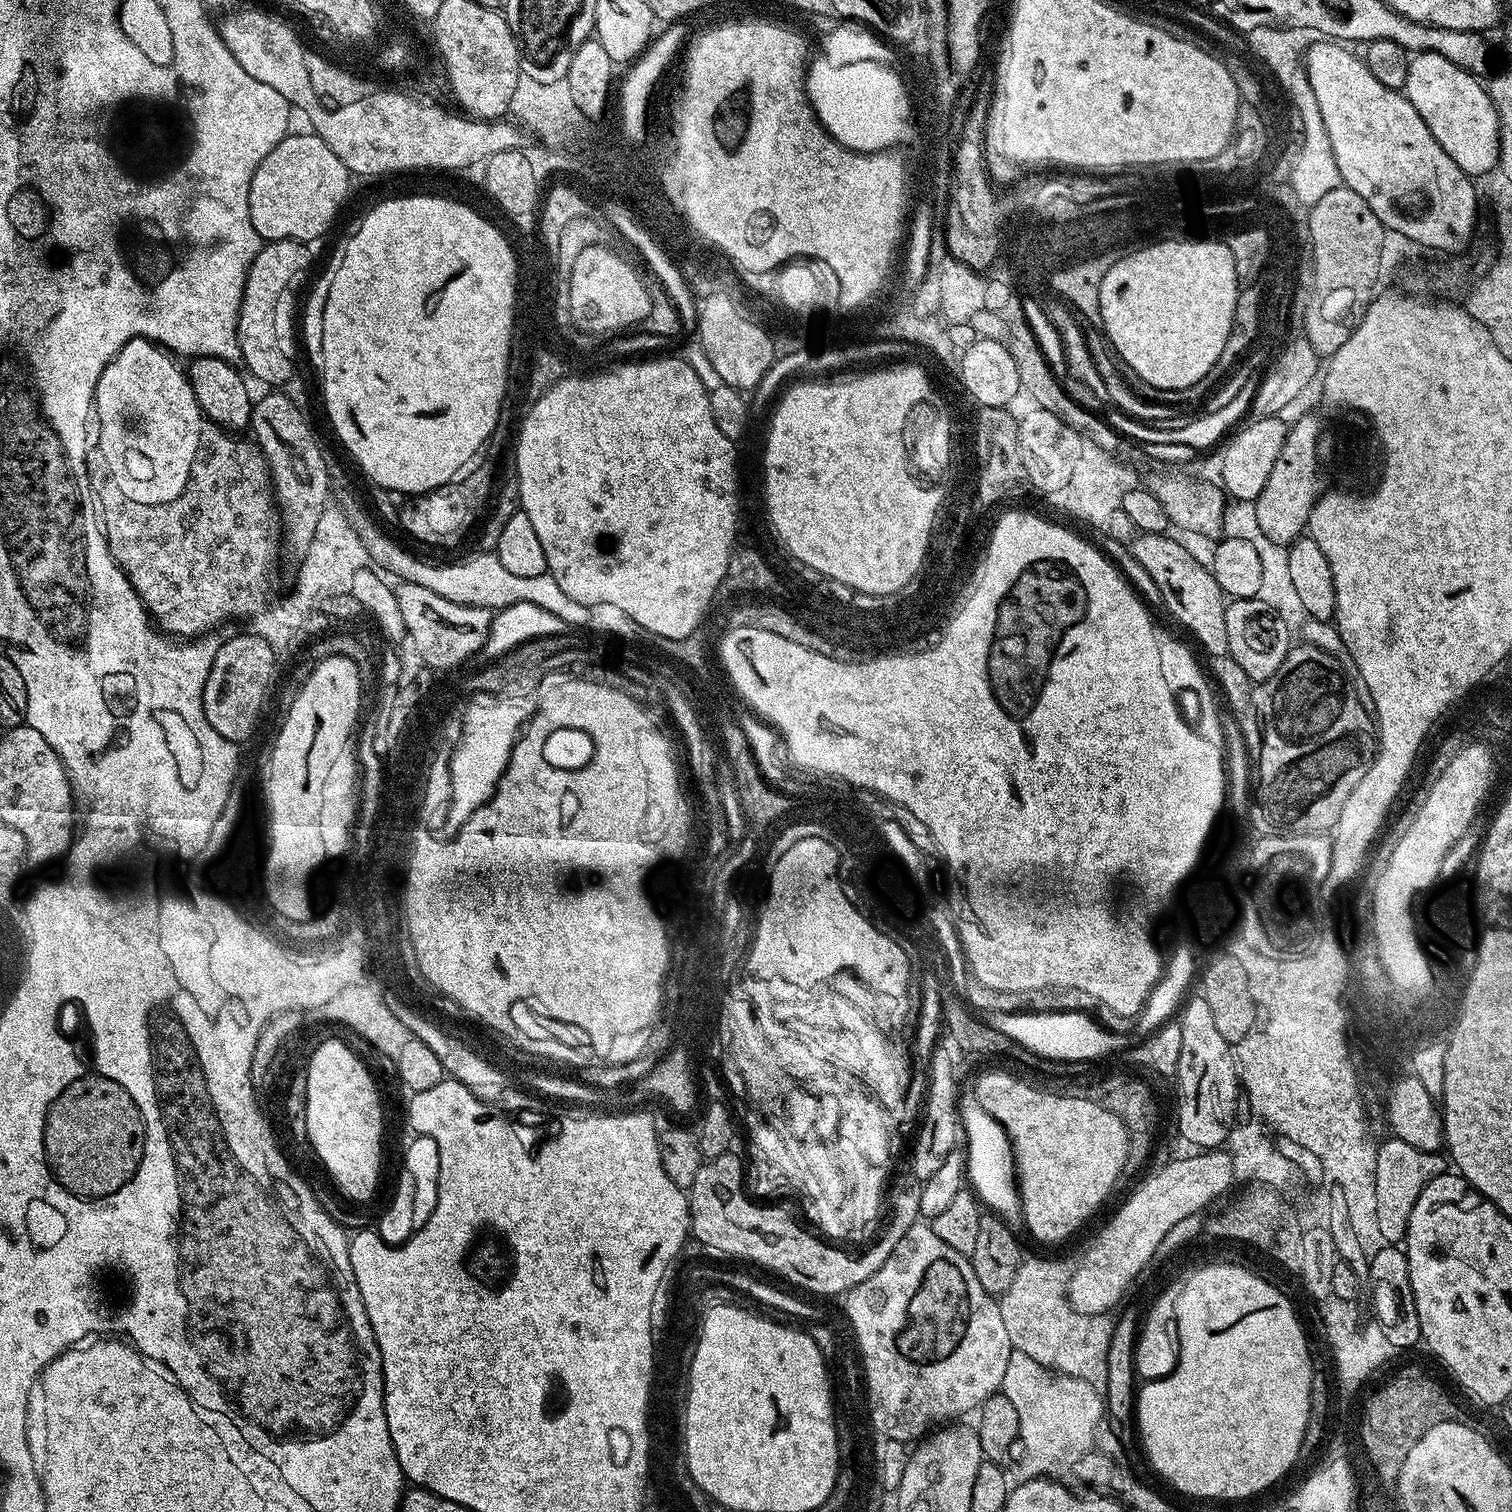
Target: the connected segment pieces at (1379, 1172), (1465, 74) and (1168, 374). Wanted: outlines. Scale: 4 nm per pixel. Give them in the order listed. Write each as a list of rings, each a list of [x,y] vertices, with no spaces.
[[[1395,1138],[1387,1139],[1382,1142],[1380,1140],[1376,1150],[1376,1230],[1380,1232],[1381,1241],[1400,1242],[1407,1237],[1410,1214],[1424,1187],[1435,1176],[1445,1175],[1445,1157],[1440,1152],[1418,1150],[1418,1146],[1410,1146],[1410,1142],[1402,1142]]]
[[[1417,52],[1408,61],[1408,73],[1402,89],[1408,101],[1414,106],[1414,110],[1418,110],[1422,122],[1426,122],[1430,134],[1434,134],[1438,146],[1442,146],[1442,150],[1446,150],[1446,154],[1450,154],[1450,158],[1458,162],[1460,169],[1473,178],[1479,178],[1479,176],[1486,175],[1488,171],[1493,171],[1500,153],[1498,116],[1492,105],[1492,99],[1488,96],[1487,87],[1476,80],[1479,79],[1473,73],[1442,58],[1442,54]]]
[[[1168,238],[1152,243],[1132,256],[1113,260],[1100,291],[1100,319],[1110,348],[1134,368],[1150,386],[1194,386],[1219,361],[1235,316],[1236,275],[1234,258],[1219,239]]]

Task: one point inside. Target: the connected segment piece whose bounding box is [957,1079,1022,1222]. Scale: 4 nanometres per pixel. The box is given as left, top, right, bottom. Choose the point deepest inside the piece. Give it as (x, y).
(990, 1163)

